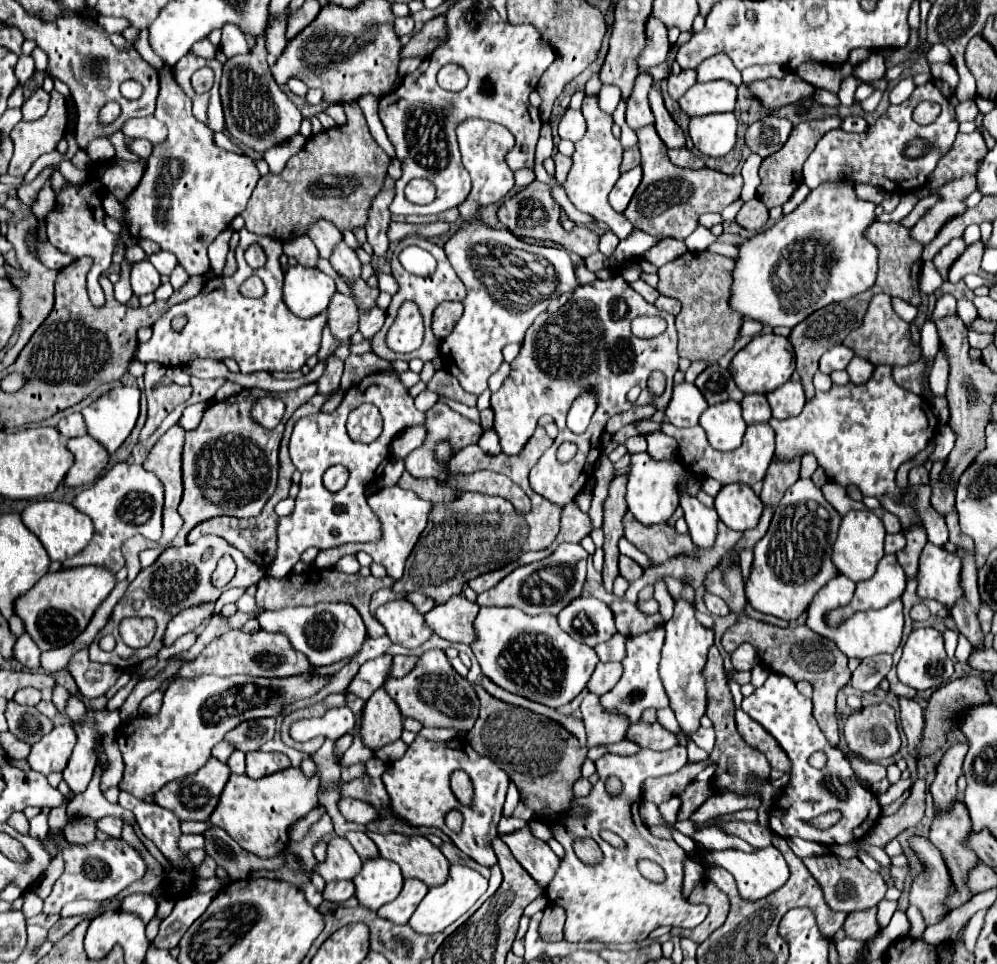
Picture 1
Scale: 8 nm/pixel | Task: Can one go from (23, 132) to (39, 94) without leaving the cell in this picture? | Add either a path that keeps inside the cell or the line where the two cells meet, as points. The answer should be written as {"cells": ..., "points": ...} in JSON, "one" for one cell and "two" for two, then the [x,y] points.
{"cells":"two","points":[[23,120],[32,122],[37,121],[38,119],[40,119],[40,117],[43,117],[46,114],[46,111],[49,109],[51,93]]}

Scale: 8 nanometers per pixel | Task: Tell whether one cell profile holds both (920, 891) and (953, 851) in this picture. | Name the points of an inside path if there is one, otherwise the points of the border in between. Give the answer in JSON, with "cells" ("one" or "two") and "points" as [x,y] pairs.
{"cells":"two","points":[[929,839],[933,846],[936,846],[942,852],[948,867],[951,868],[953,873],[953,886],[947,900],[949,910]]}

